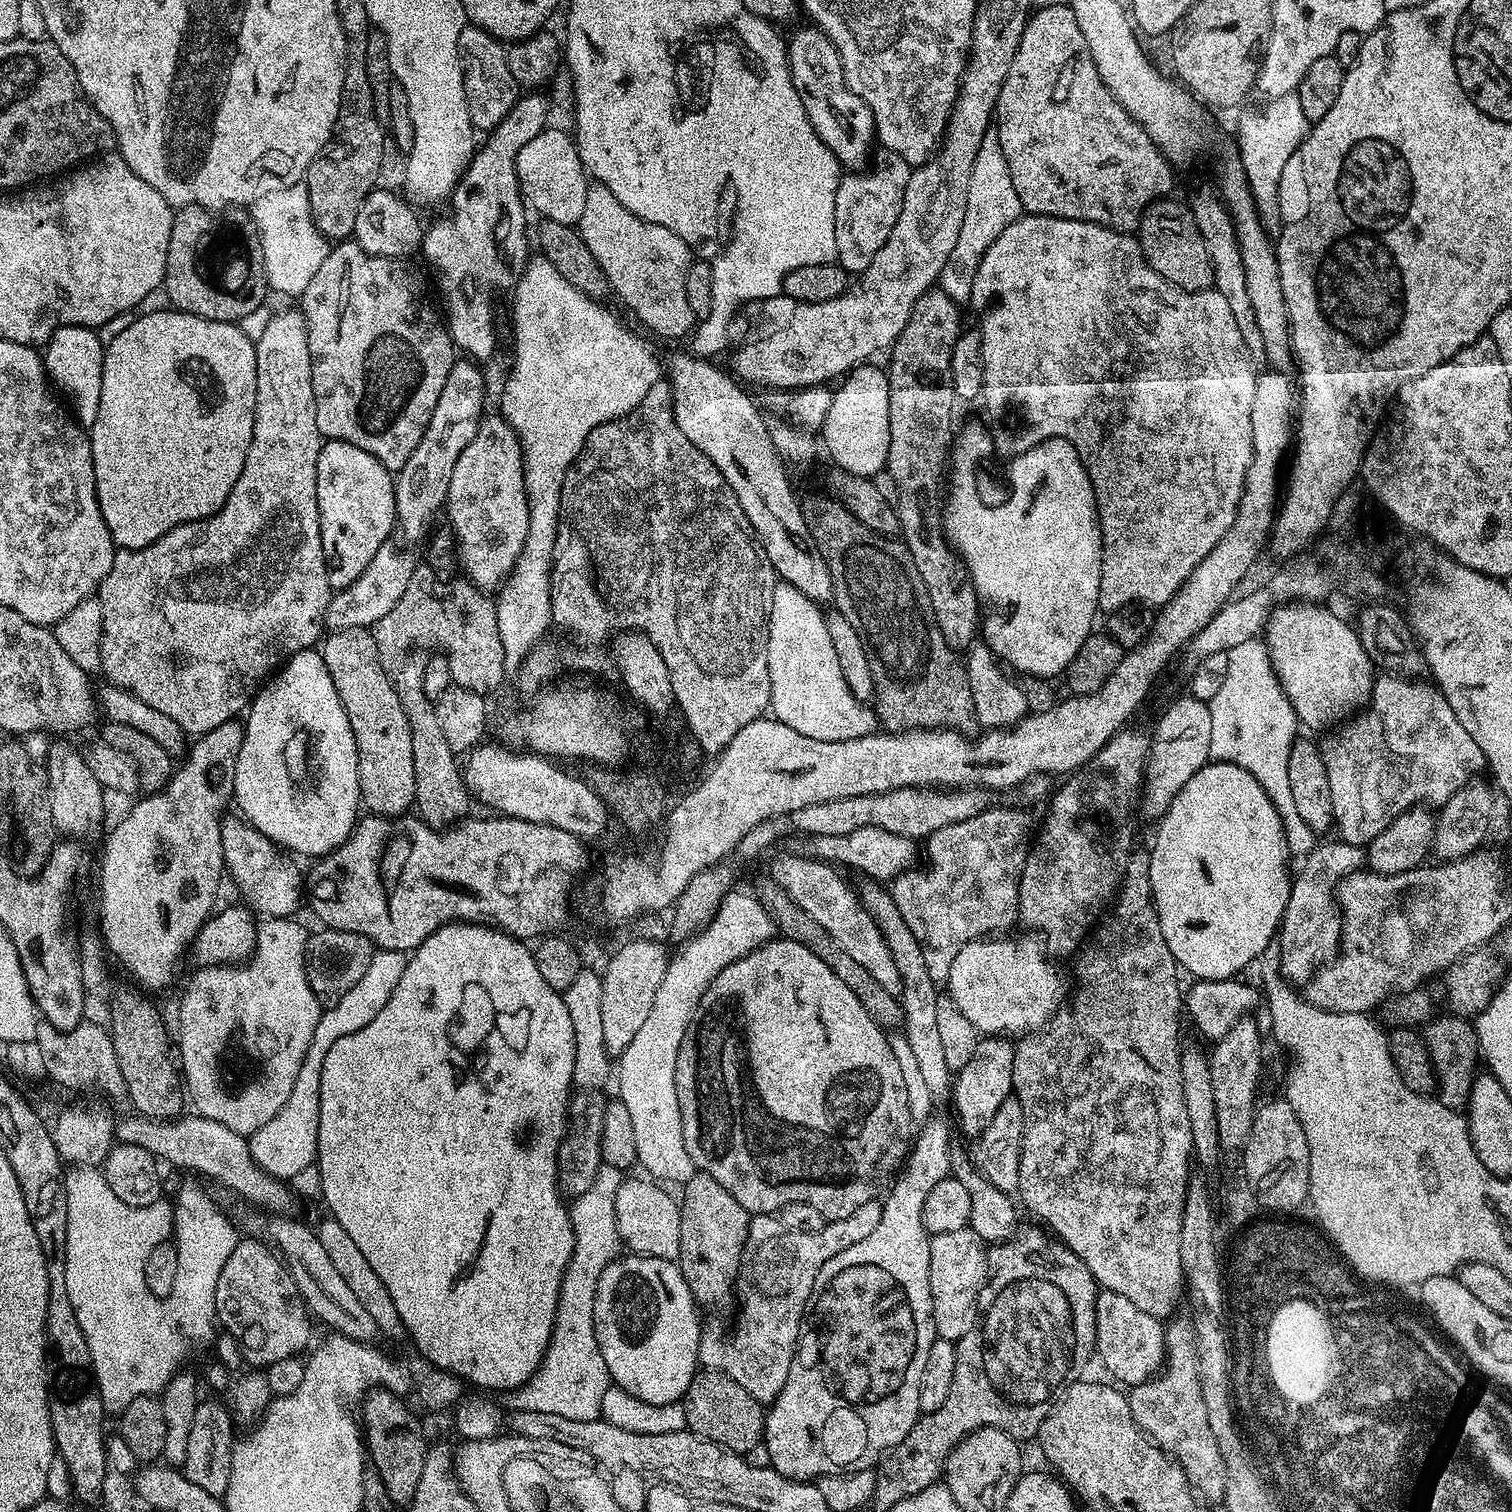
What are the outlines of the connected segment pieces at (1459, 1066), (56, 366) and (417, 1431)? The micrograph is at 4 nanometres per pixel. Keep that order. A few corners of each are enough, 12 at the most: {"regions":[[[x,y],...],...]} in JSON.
{"regions":[[[1437,1015],[1422,1039],[1435,1099],[1468,1107],[1480,1042],[1471,1019]],[[58,328],[42,348],[75,419],[98,418],[105,347],[93,329]],[[399,1395],[363,1401],[371,1467],[411,1505],[429,1441]]]}

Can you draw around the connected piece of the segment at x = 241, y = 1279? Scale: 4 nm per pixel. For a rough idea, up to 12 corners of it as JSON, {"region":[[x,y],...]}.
{"region":[[237,1239],[216,1318],[260,1370],[314,1325],[283,1260]]}

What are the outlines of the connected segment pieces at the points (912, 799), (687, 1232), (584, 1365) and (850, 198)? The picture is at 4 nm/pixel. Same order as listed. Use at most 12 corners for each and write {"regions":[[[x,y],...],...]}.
{"regions":[[[983,788],[810,803],[752,826],[735,857],[862,826],[924,840],[989,807]],[[697,1170],[678,1267],[697,1305],[734,1300],[750,1213]],[[601,1163],[571,1201],[574,1246],[540,1369],[509,1409],[601,1419],[598,1278],[622,1252]],[[887,150],[841,175],[835,263],[870,266],[898,222],[913,165]]]}

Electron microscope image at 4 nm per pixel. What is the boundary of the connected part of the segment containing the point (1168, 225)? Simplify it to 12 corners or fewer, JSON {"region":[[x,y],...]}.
{"region":[[1184,200],[1141,214],[1140,249],[1166,282],[1213,287],[1198,222]]}

